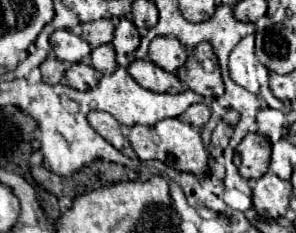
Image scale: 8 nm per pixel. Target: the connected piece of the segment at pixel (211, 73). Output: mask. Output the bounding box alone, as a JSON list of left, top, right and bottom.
[176,43,224,99]

